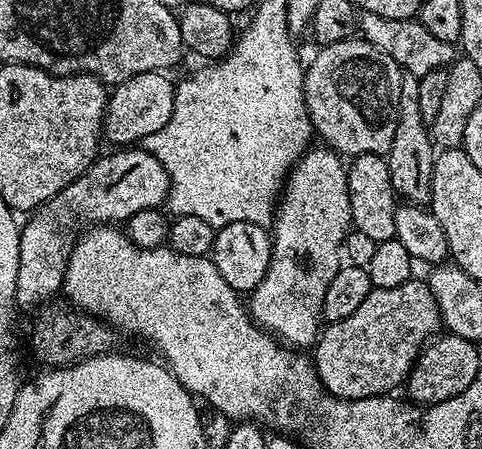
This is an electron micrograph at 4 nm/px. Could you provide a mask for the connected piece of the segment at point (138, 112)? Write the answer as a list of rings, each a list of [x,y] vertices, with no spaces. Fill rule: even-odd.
[[[159,71],[139,73],[127,81],[116,84],[108,92],[105,105],[105,122],[103,135],[113,145],[137,145],[151,133],[159,133],[167,121],[171,121],[171,113],[175,105],[175,83],[168,74]]]

